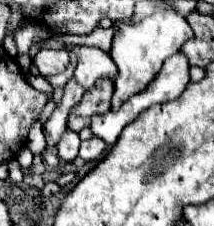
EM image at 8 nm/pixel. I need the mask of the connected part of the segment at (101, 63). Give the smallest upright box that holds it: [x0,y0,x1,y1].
[68,46,118,90]

